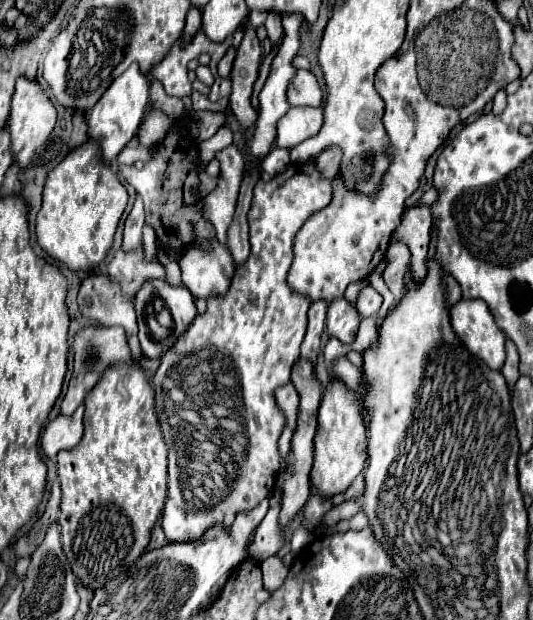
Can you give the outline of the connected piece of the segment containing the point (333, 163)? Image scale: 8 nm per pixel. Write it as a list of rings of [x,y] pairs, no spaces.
[[[327,149],[317,157],[317,171],[327,179],[333,181],[335,173],[339,171],[339,149]]]

